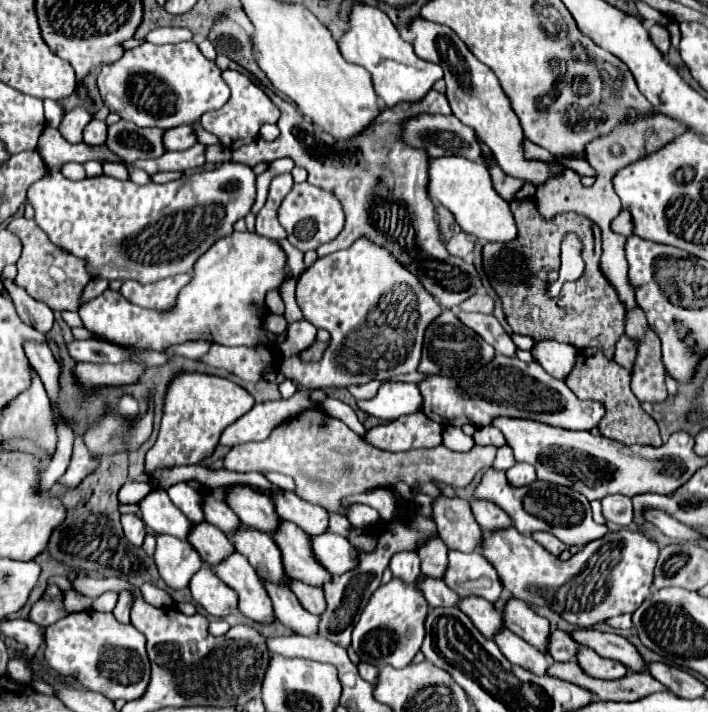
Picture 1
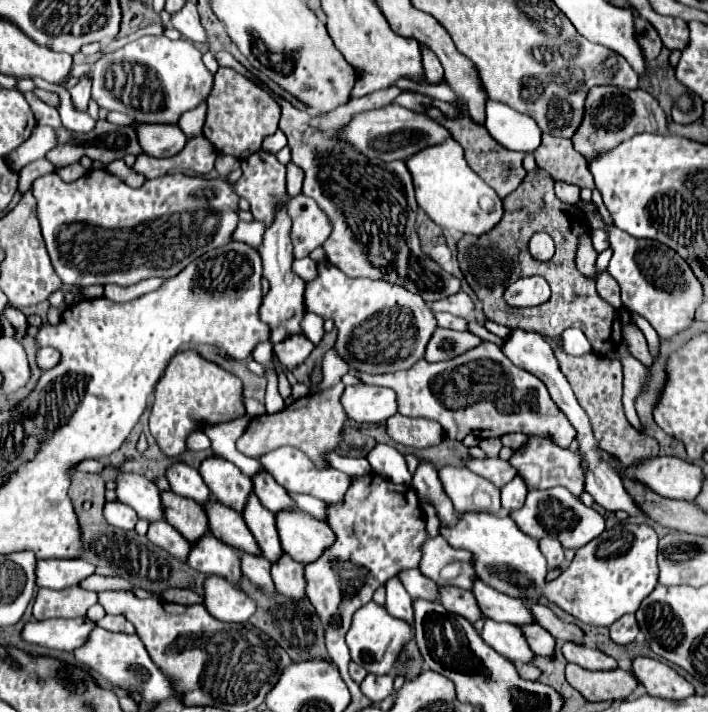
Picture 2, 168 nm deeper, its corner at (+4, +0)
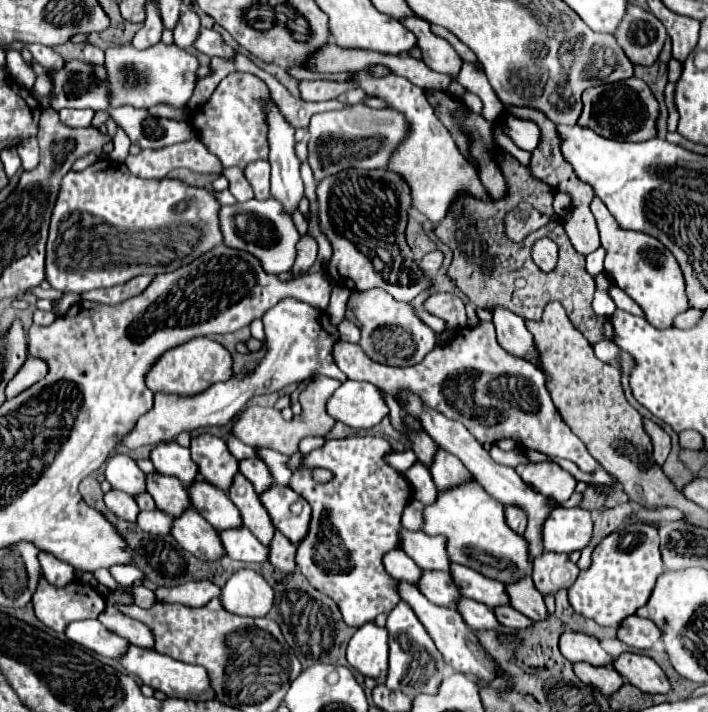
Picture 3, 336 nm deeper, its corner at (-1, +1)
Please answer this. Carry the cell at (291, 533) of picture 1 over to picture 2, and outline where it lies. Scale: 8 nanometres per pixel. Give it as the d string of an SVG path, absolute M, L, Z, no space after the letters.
M251 495L249 503L245 507L243 519L249 525L251 533L255 535L265 559L269 559L271 563L277 563L283 555L283 549L281 549L281 543L279 543L275 515L271 511L267 511L255 495Z

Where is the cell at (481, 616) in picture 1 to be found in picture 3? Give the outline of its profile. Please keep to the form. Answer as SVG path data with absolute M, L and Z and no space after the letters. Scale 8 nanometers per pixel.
M424 570L422 576L418 578L416 586L430 602L434 602L438 606L450 606L460 596L456 586L454 586L454 582L450 582L448 572Z

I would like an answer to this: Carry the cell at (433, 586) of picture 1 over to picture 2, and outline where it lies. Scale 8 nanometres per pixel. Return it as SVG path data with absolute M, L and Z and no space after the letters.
M409 569L409 571L401 571L399 573L401 583L405 585L407 593L413 599L429 599L429 601L437 601L439 595L439 587L437 583L433 583L431 579L427 579L425 575L421 575L419 569Z

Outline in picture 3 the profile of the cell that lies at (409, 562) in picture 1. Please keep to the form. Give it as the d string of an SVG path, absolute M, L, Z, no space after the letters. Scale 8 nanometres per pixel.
M400 602L388 616L388 646L390 646L390 658L388 658L388 678L386 678L386 688L390 690L400 690L408 696L416 694L436 694L438 686L444 678L444 658L434 646L432 638L424 630L424 626L418 622L416 614Z

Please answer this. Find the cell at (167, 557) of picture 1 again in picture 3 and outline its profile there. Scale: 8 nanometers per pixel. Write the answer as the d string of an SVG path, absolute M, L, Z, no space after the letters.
M158 508L156 510L140 510L138 520L136 520L136 524L142 530L154 532L154 534L170 534L170 522L172 522L172 518Z

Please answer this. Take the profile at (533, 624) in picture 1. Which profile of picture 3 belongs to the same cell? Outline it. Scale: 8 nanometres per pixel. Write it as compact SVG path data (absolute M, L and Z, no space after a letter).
M450 564L450 576L462 596L478 600L488 608L510 604L510 600L506 598L504 584L498 580L486 578L484 574L462 564Z

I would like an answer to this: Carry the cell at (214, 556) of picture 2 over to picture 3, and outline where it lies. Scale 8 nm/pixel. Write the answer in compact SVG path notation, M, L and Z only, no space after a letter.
M188 508L178 518L174 518L170 534L184 550L192 552L196 558L212 560L224 554L218 532L194 508Z

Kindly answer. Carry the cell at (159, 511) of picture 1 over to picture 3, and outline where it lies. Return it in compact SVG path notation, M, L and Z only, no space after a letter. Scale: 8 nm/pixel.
M118 452L110 454L110 458L106 460L104 478L112 484L112 488L128 492L132 496L146 490L146 484L144 484L146 474L126 454L118 454Z

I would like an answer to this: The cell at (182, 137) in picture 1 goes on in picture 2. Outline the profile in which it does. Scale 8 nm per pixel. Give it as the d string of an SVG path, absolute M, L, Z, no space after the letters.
M135 125L135 127L143 153L157 157L173 157L181 153L183 147L187 145L187 137L179 129L179 125Z

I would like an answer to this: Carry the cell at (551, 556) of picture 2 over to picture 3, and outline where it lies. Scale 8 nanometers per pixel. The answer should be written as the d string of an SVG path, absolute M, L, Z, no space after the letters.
M544 552L534 558L532 580L540 594L556 594L560 588L570 588L578 578L578 566L566 554Z

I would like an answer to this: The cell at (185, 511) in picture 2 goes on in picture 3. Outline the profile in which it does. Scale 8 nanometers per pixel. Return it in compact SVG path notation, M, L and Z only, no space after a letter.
M158 472L146 474L146 492L154 498L156 506L170 516L178 516L190 508L188 492L184 484L178 482L178 478L170 478Z

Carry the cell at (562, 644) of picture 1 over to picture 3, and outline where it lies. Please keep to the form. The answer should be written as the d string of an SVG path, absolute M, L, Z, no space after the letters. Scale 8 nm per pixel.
M496 606L496 608L492 608L492 612L494 612L494 616L498 618L498 622L502 626L508 626L508 628L530 626L530 618L526 618L524 614L520 614L512 606Z

